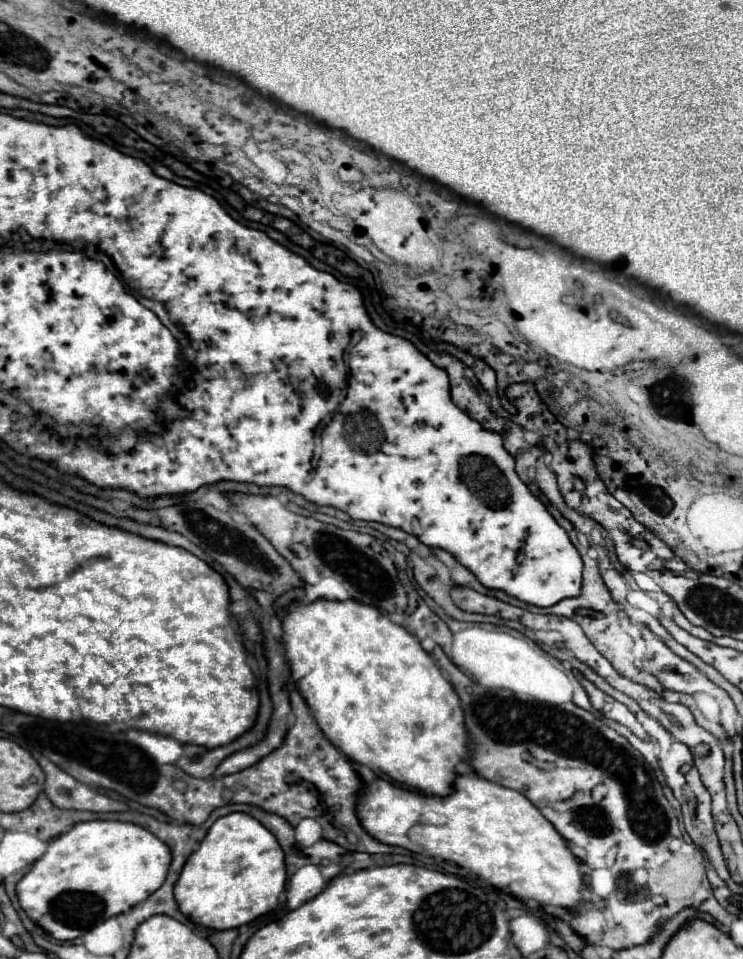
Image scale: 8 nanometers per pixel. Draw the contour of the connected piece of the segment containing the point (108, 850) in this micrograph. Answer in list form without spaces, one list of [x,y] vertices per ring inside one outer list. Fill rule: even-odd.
[[[118,820],[78,822],[66,834],[50,840],[46,854],[38,858],[38,862],[34,862],[34,866],[18,882],[16,894],[22,910],[56,940],[74,940],[92,926],[144,902],[166,880],[170,860],[170,848],[158,836],[138,824]]]

